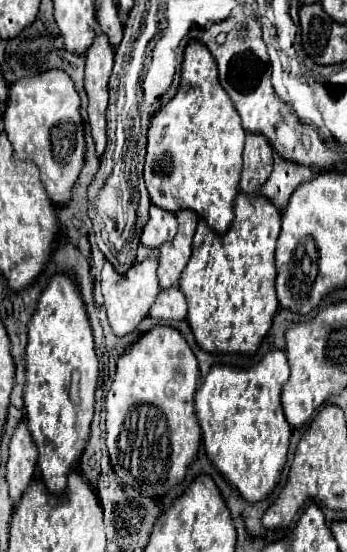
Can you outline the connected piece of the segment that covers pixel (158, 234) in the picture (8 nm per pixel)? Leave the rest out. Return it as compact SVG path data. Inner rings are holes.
M151 206L149 222L145 224L141 234L141 244L147 248L159 248L161 244L173 240L175 234L177 234L175 214L167 210L159 210L157 206Z

